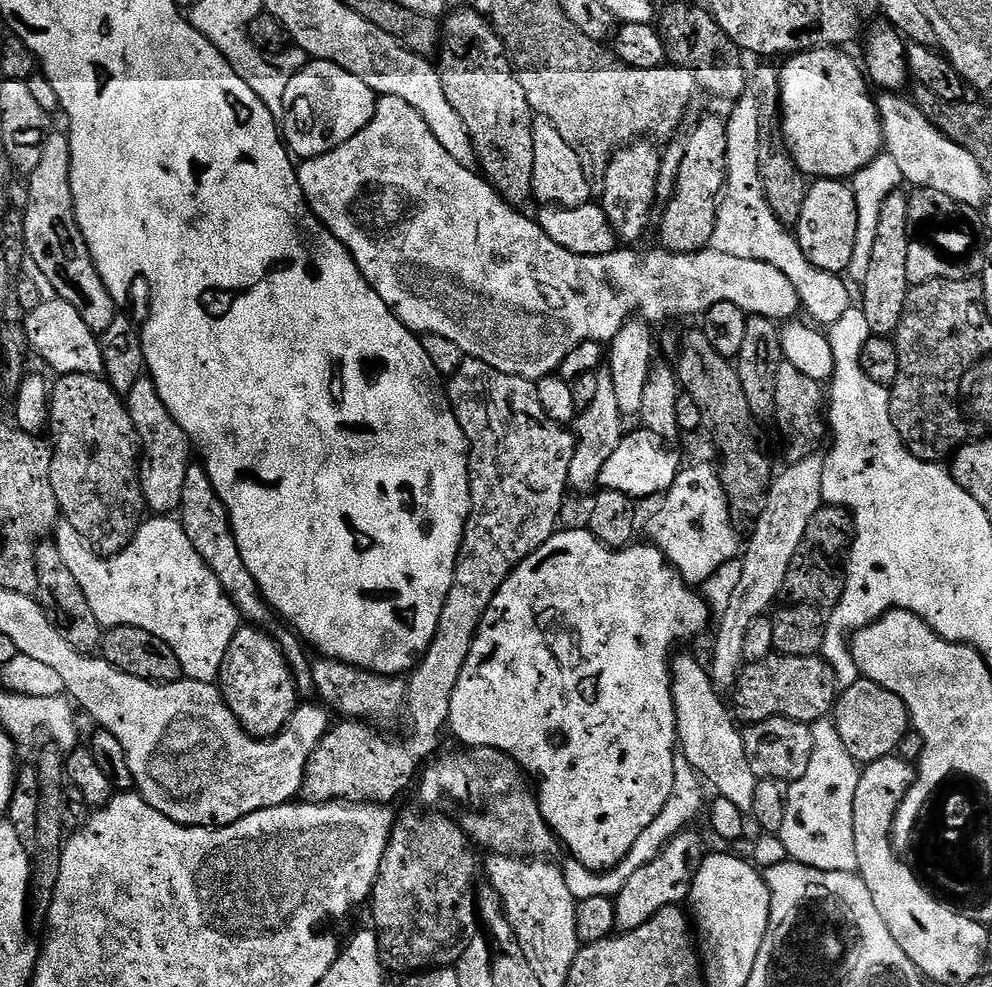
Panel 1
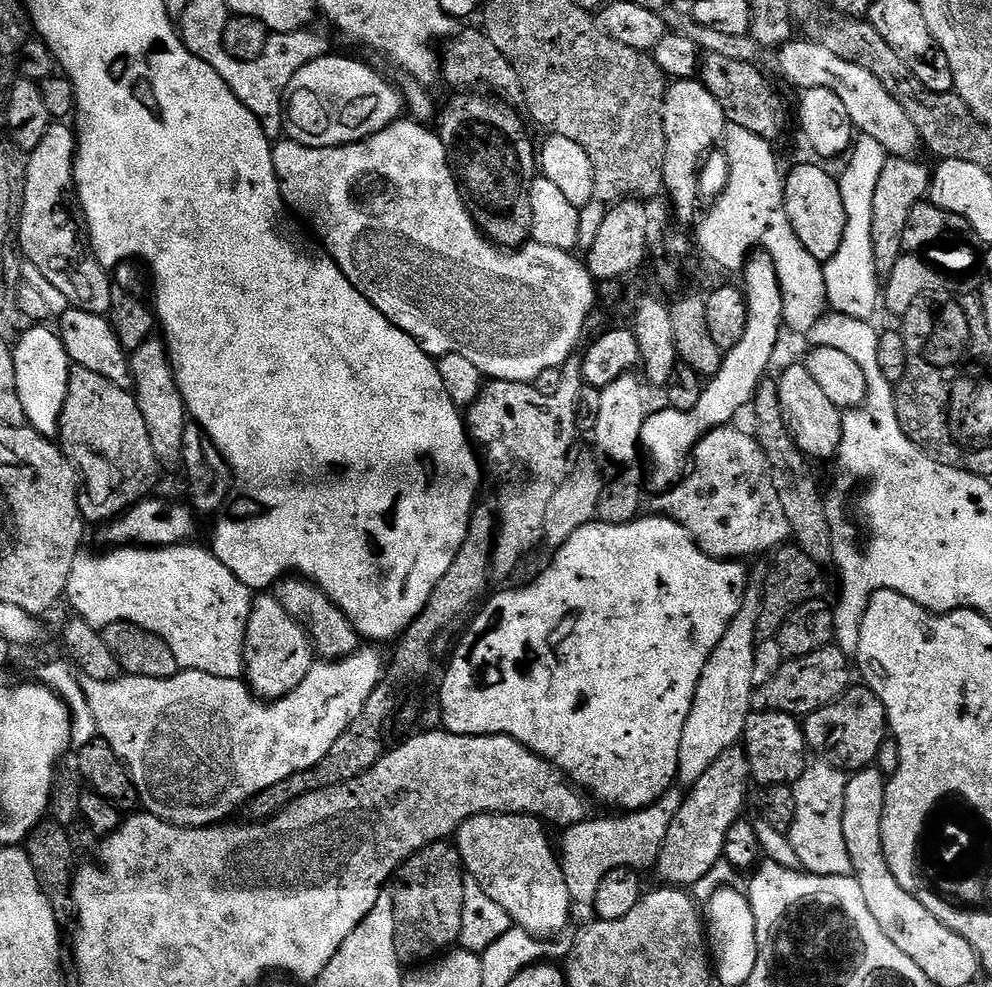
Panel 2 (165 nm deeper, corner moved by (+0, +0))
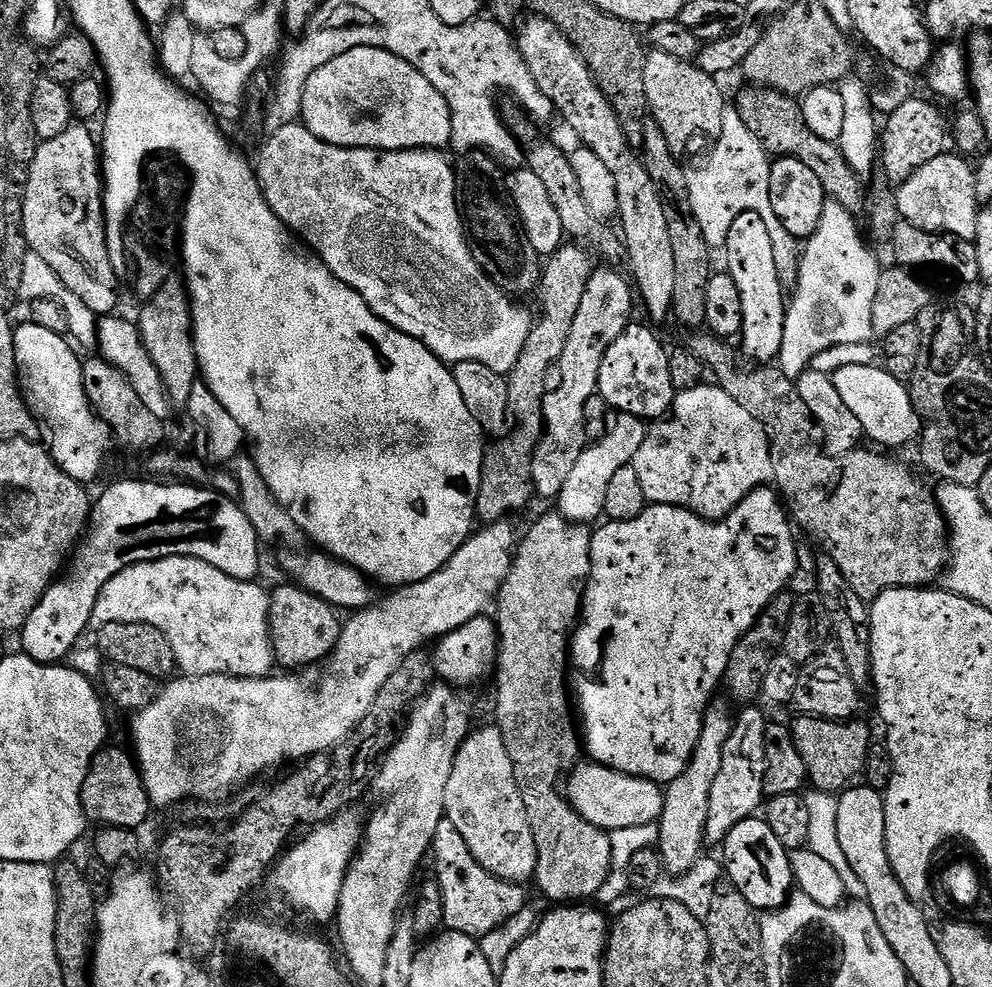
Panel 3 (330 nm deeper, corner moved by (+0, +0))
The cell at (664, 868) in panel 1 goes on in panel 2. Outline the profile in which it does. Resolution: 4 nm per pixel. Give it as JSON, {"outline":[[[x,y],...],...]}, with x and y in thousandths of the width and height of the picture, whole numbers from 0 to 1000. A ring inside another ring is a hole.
{"outline":[[[743,756],[732,760],[732,764],[728,764],[728,768],[724,768],[724,772],[720,772],[720,776],[716,776],[716,780],[696,796],[695,802],[698,803],[686,810],[683,825],[679,825],[675,841],[671,841],[671,853],[659,876],[659,883],[669,891],[666,893],[670,897],[697,901],[697,896],[712,891],[718,878],[727,874],[732,845],[736,845],[736,837],[751,826],[753,794],[756,794],[754,766],[749,757]]]}

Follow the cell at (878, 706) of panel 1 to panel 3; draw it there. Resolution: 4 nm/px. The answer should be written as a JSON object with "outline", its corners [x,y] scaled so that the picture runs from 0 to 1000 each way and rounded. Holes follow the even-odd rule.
{"outline":[[[809,723],[801,727],[803,729],[797,730],[796,737],[800,756],[804,756],[804,764],[808,766],[808,772],[813,774],[814,793],[820,799],[840,804],[854,799],[862,791],[859,789],[862,786],[864,789],[870,783],[875,760],[881,754],[878,740],[867,730],[867,727],[826,729],[823,725]]]}

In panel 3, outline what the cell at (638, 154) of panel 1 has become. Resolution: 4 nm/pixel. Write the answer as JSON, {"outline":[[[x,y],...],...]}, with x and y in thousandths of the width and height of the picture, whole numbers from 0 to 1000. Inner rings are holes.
{"outline":[[[605,270],[598,275],[595,286],[591,286],[591,298],[587,298],[587,310],[583,310],[583,318],[579,322],[579,330],[575,330],[575,342],[571,342],[571,355],[567,355],[565,370],[567,371],[567,391],[548,402],[548,442],[542,448],[538,468],[536,469],[536,493],[539,502],[564,504],[567,492],[571,492],[571,484],[579,477],[583,464],[587,464],[589,455],[595,447],[589,431],[591,407],[603,397],[603,375],[607,375],[607,363],[611,363],[611,355],[619,351],[623,338],[638,327],[637,304],[639,308],[639,292],[634,281],[628,275],[620,276],[620,271]]]}

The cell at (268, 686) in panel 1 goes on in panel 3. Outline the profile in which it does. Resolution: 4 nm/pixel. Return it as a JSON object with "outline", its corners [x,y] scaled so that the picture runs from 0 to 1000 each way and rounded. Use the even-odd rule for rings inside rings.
{"outline":[[[285,591],[273,597],[270,610],[270,638],[274,642],[277,672],[281,676],[283,673],[286,679],[306,679],[322,674],[339,657],[345,635],[344,621],[307,596]]]}

